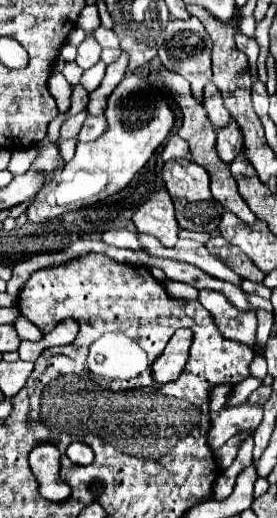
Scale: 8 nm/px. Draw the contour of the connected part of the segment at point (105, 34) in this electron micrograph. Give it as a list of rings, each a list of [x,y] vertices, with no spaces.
[[[99,27],[99,29],[93,33],[93,37],[97,39],[97,43],[99,43],[101,47],[119,47],[119,37],[117,37],[115,31],[111,31],[111,29]]]

